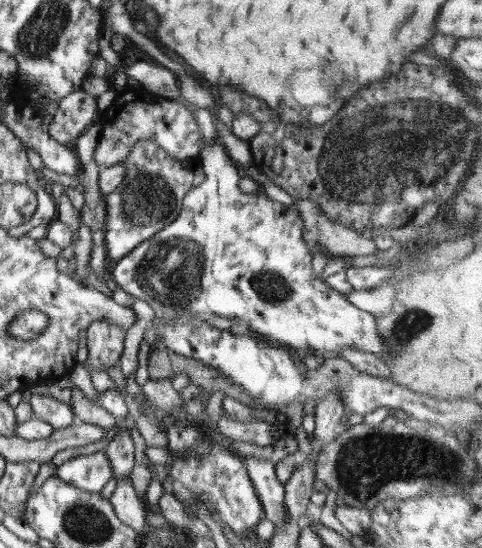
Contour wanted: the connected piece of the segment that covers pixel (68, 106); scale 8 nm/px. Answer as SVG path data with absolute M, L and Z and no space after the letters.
M83 89L65 96L48 126L49 135L63 145L73 145L92 124L98 97Z

